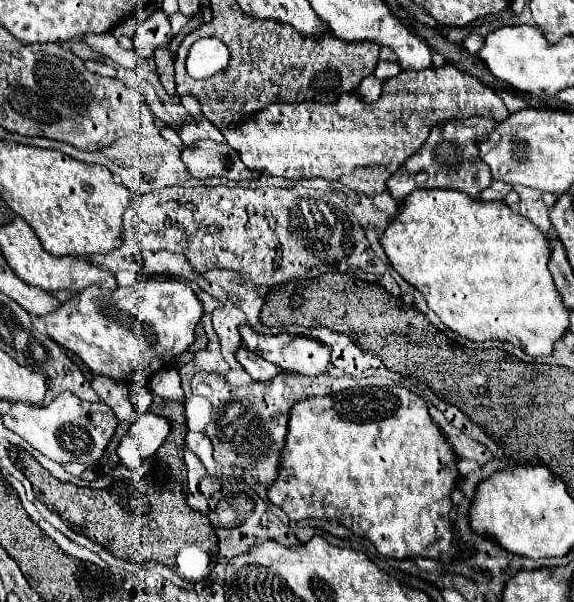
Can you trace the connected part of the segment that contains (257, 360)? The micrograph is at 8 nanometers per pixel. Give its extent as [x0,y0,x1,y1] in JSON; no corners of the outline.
[235,346,285,380]

